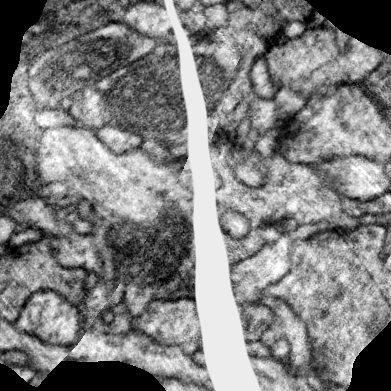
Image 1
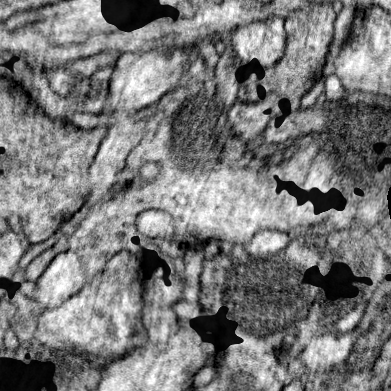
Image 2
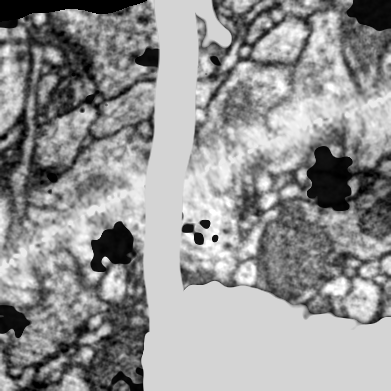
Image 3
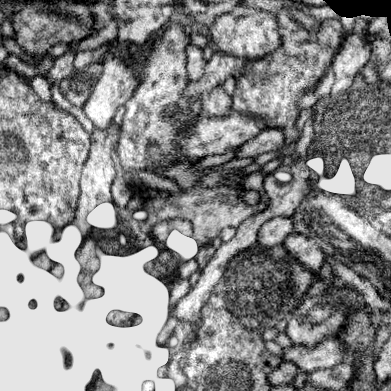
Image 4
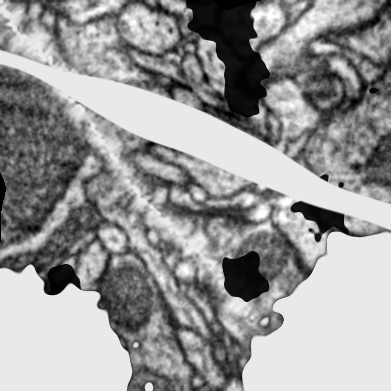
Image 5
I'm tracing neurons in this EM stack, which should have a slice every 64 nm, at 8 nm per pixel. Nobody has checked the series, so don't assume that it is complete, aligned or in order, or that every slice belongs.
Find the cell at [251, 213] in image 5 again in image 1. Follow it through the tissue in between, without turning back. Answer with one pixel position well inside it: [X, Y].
[178, 321]

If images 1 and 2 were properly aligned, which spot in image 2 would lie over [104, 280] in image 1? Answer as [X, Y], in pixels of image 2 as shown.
[232, 102]

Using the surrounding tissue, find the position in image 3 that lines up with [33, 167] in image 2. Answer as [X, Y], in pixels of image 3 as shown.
[123, 27]

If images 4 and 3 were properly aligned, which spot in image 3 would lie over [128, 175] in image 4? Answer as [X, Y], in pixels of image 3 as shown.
[144, 137]

